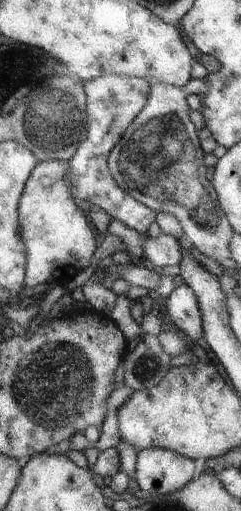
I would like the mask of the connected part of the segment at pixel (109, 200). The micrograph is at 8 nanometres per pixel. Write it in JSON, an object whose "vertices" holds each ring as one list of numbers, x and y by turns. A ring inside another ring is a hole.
{"vertices":[[106,75,97,79,84,81,87,93,86,111,88,114,87,137,81,147,71,157,70,179,71,189,74,190,74,199,83,209,98,207,107,210,111,219,115,218,125,223,129,229,144,234,149,225,155,221,155,210,143,205,126,192,114,180,113,171,109,166,110,153,119,143,126,129,133,123,135,116,146,107,146,101,150,99,150,83,146,79]]}

